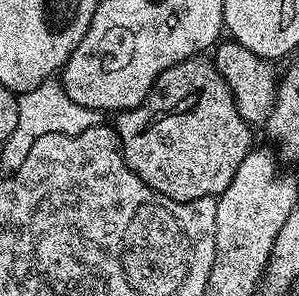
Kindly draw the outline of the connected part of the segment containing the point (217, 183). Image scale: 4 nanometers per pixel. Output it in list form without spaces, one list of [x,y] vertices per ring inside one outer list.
[[[206,56],[190,57],[165,71],[151,88],[151,94],[137,107],[124,109],[114,118],[113,128],[119,132],[123,158],[139,178],[153,191],[174,201],[192,201],[202,197],[218,198],[233,183],[241,159],[251,152],[252,126],[237,111],[237,103],[229,83],[217,71],[214,60]]]

